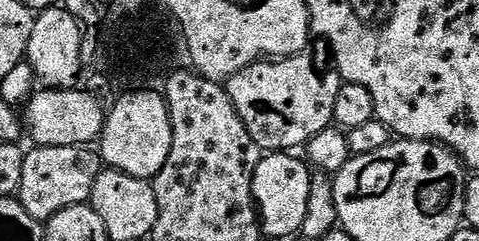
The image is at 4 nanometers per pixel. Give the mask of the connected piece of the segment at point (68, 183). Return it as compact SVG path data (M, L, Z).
M33 145L24 156L22 184L18 201L34 220L46 224L58 212L66 208L82 206L92 201L94 180L102 169L99 153L86 146L38 146Z

